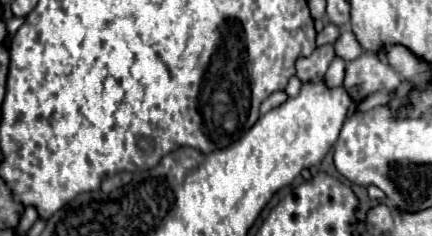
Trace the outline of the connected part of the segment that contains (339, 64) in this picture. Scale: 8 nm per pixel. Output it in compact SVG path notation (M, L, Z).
M338 56L334 58L334 64L330 64L330 68L326 70L326 84L330 84L330 88L336 88L336 86L342 86L342 80L344 80L344 60L340 60Z

